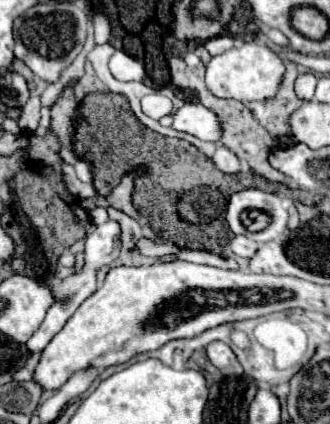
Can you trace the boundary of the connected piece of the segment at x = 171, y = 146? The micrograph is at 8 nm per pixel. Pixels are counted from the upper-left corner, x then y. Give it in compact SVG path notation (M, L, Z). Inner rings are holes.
M91 93L83 99L83 103L79 105L79 123L75 129L75 151L79 157L85 157L93 165L93 187L99 195L107 195L125 173L135 173L133 207L143 213L147 223L165 241L171 241L173 221L181 221L181 217L173 213L173 205L181 201L181 193L187 193L187 183L197 189L217 189L217 193L225 189L225 197L229 197L233 191L259 187L263 183L259 175L255 177L255 173L225 175L191 143L149 131L135 119L127 99L115 93ZM139 167L143 167L145 171L137 173L135 169ZM181 173L185 173L185 177L181 177Z

